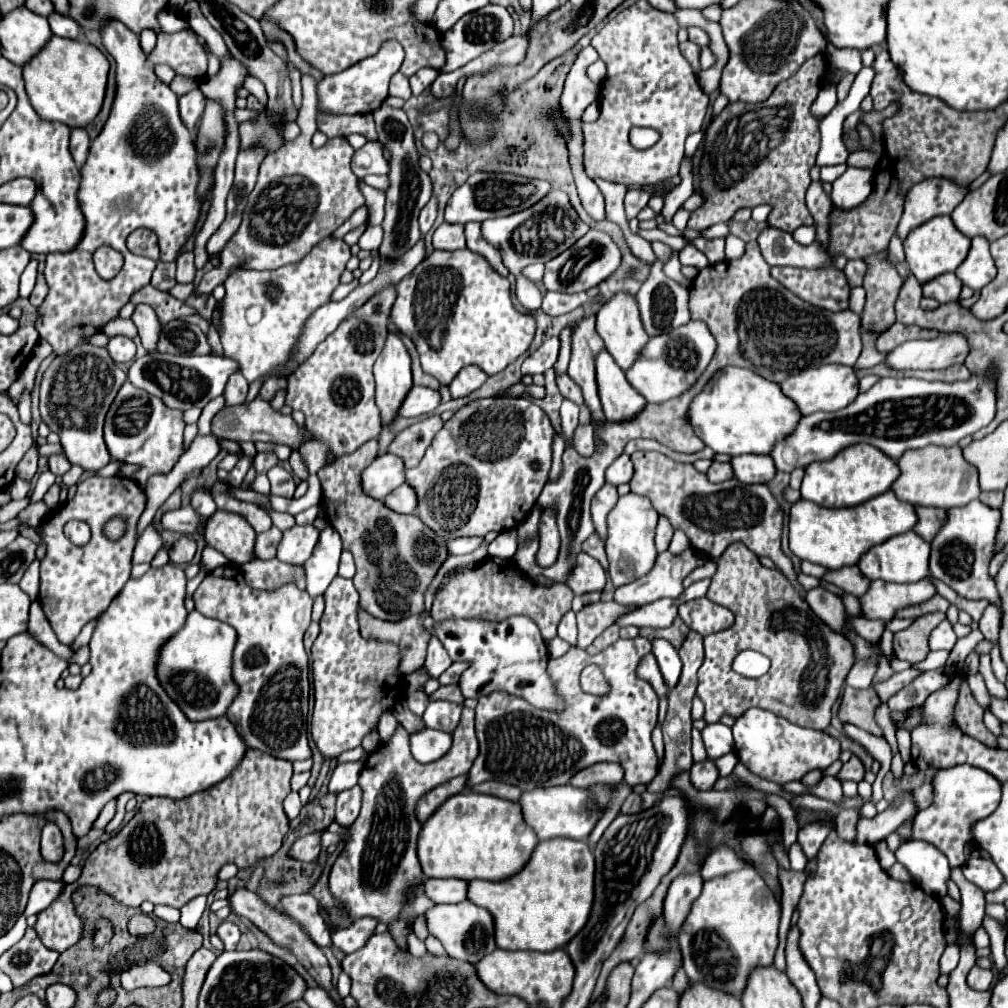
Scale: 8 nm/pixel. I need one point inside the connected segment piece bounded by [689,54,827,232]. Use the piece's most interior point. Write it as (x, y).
(763, 156)

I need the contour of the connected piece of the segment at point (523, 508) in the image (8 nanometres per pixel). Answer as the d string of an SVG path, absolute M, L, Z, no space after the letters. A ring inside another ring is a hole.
M525 396L483 398L469 402L445 422L445 428L441 428L435 436L423 460L405 474L405 482L417 494L415 516L443 540L459 536L485 536L487 532L517 528L533 510L535 500L549 478L553 436L555 430L547 414ZM535 460L541 464L537 472L531 470L531 462Z

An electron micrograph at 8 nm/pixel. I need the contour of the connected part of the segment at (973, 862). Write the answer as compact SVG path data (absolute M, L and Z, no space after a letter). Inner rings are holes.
M971 858L965 862L965 866L961 870L969 882L977 882L977 886L983 888L985 892L995 890L999 886L999 882L1003 882L1001 872L995 868L995 864L991 860Z

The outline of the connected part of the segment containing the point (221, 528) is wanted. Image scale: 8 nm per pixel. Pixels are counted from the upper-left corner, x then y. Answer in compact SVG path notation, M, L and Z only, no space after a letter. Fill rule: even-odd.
M217 510L207 526L205 526L205 540L209 546L219 550L229 558L229 562L243 566L255 560L255 530L243 522L243 516L235 516L231 512Z

